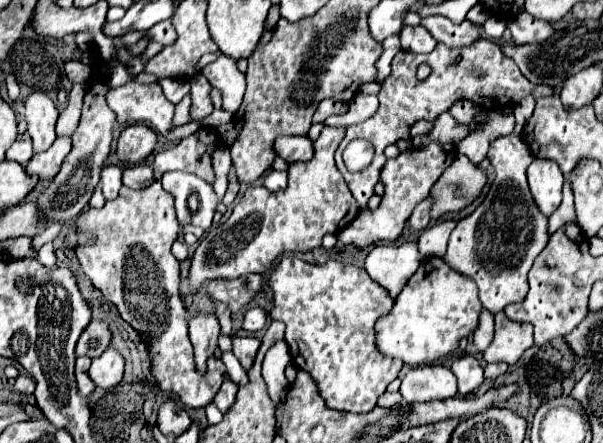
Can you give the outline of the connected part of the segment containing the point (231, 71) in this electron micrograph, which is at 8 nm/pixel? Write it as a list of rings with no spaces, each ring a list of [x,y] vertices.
[[[222,55],[214,63],[208,63],[202,69],[202,75],[210,81],[212,87],[220,89],[222,107],[230,113],[236,113],[246,91],[246,75],[238,71],[236,61]]]

